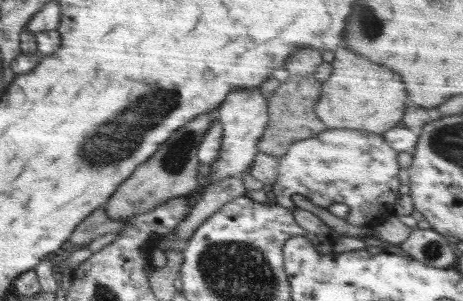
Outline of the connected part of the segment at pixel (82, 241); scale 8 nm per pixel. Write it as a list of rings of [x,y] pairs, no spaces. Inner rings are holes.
[[[98,207],[88,217],[84,218],[70,234],[69,242],[78,247],[85,247],[94,239],[104,237],[108,233],[119,232],[126,226],[121,221],[110,220],[103,207]]]

